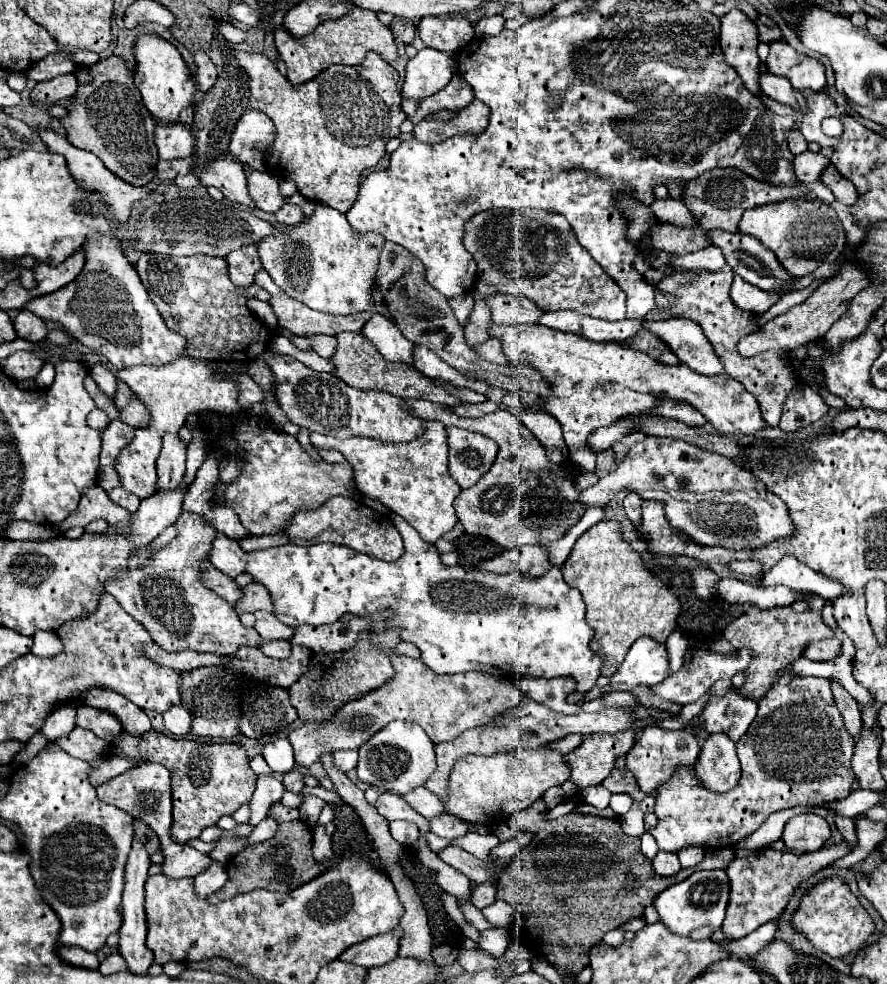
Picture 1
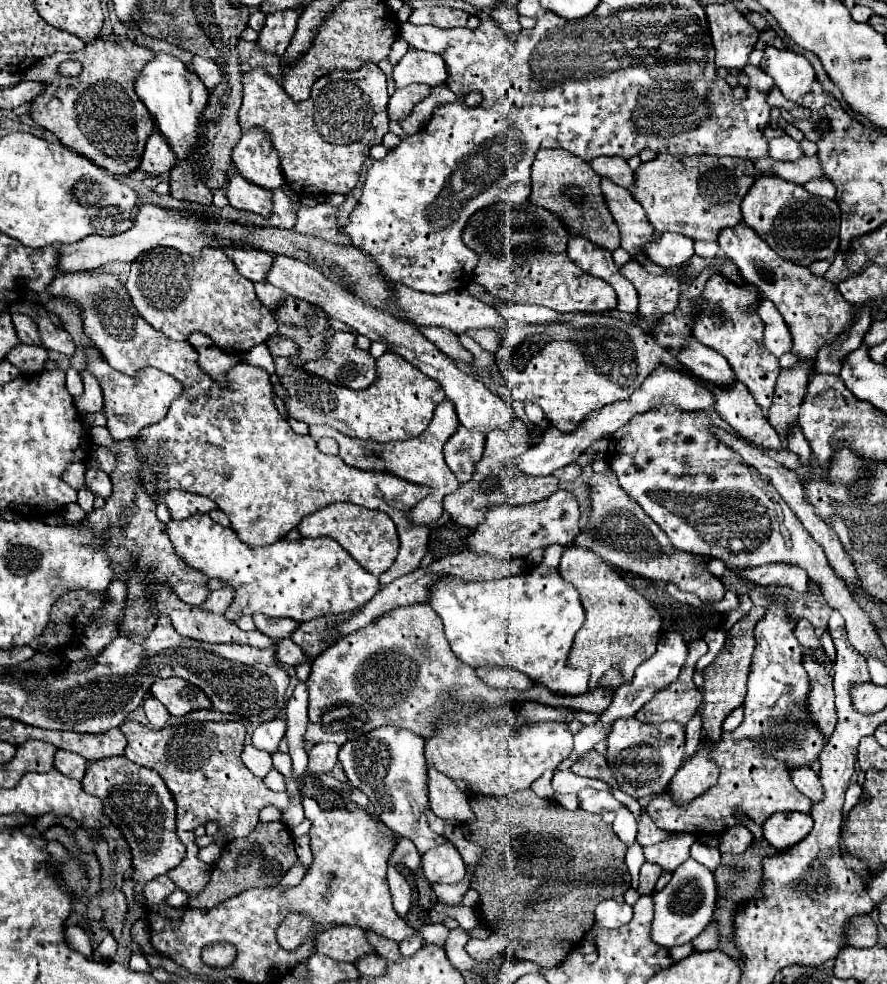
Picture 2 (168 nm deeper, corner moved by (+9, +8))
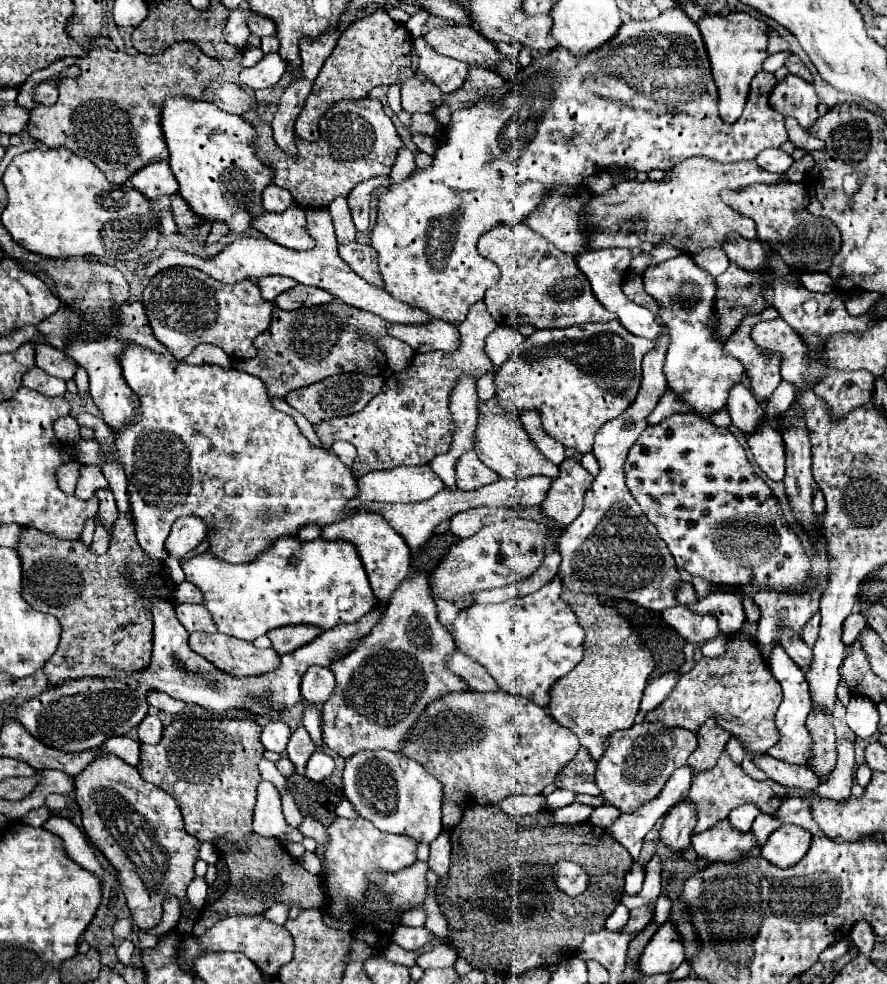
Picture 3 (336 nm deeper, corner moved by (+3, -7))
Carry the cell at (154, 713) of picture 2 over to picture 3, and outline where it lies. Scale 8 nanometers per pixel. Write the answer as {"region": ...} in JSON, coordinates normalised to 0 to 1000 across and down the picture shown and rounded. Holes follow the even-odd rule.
{"region":[[[165,728],[158,736],[156,736],[156,752],[160,756],[178,756],[180,754],[180,748],[183,748],[183,740],[185,736],[180,734],[178,728]]]}

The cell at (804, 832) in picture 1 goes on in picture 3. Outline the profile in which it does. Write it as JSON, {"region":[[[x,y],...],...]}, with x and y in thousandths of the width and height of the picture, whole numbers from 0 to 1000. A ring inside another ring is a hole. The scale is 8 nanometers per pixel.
{"region":[[[879,839],[868,848],[864,858],[857,860],[857,868],[877,882],[891,882],[911,866],[913,854],[915,850],[902,839]]]}

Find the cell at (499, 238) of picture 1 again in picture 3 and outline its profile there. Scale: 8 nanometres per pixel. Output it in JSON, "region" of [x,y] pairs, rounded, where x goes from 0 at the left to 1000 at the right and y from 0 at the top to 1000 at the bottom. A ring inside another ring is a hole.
{"region":[[[593,228],[582,232],[559,230],[539,244],[539,256],[561,268],[566,280],[548,297],[548,313],[552,321],[568,331],[598,329],[609,333],[638,333],[661,327],[685,327],[692,321],[676,313],[661,280],[652,274],[649,260],[631,256],[625,248],[618,248],[607,236],[600,236]]]}

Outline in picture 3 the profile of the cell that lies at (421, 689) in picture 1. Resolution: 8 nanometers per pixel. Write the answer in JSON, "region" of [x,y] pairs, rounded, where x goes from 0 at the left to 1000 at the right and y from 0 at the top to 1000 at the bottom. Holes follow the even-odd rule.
{"region":[[[467,581],[442,602],[437,620],[419,644],[404,652],[390,671],[372,677],[379,687],[379,699],[377,707],[372,707],[363,720],[365,756],[386,770],[428,760],[451,764],[474,722],[496,709],[496,705],[528,701],[501,675],[512,659],[510,646],[494,632],[480,583]]]}

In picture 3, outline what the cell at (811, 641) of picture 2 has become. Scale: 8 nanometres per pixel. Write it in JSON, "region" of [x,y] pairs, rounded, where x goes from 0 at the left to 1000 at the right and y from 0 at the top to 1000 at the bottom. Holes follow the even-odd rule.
{"region":[[[920,622],[913,630],[911,630],[911,634],[906,636],[906,640],[904,640],[904,648],[906,648],[906,652],[915,659],[915,654],[920,652],[920,646],[922,646],[922,636],[924,636],[924,624]]]}

